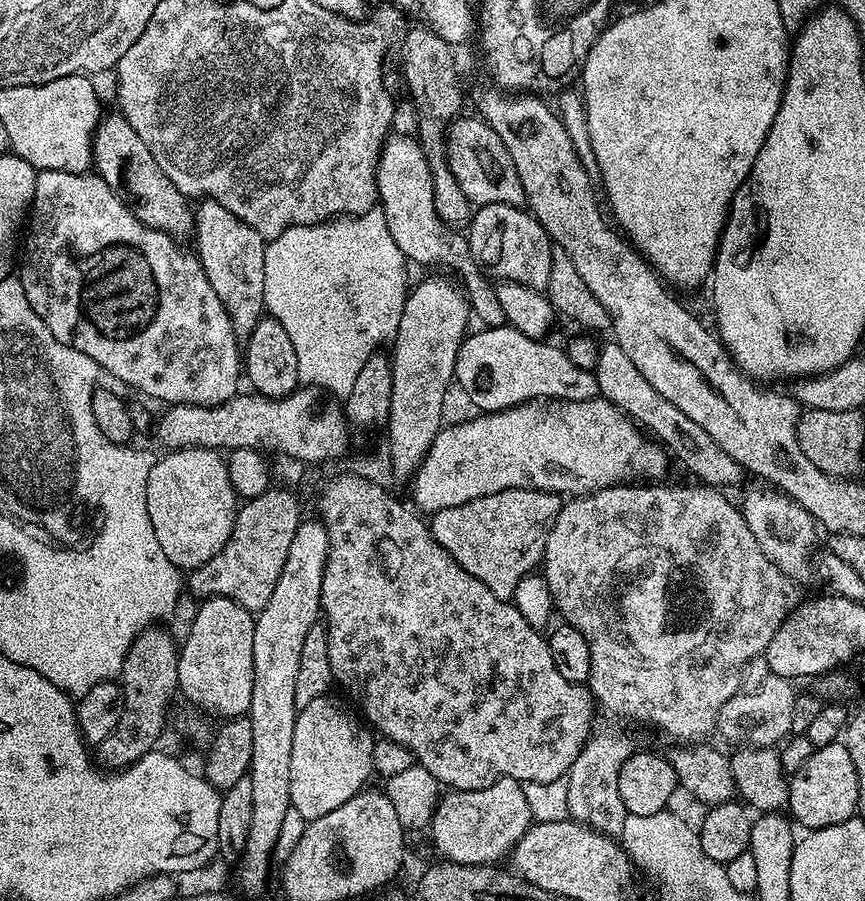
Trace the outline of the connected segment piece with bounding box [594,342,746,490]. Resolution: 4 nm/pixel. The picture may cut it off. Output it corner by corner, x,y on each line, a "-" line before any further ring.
608,342
608,345
605,343
600,349
594,371
600,396
621,408
641,429
651,433
675,459
677,456
684,463
684,468
690,475
697,476
692,478
701,485
717,490
729,490
728,488
734,487
740,479
745,479
746,473
740,464
734,462
734,458
730,458
730,454
726,454
726,450
722,450
722,446
718,446
718,442
714,442
714,438
710,438
710,434
706,434
706,430
702,430
698,422
686,418
686,414
682,414
682,410
678,410
674,402
662,398
662,394
658,394
658,390
654,390
650,382
646,382
646,377
622,351
622,346
615,342

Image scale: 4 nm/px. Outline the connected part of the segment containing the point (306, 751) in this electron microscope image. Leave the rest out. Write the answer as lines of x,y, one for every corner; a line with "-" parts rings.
325,694
314,699
313,702
303,705
296,715
294,726
293,749
290,754
290,796
293,811
300,814
305,821
316,820
322,817
323,814
330,813
331,810
336,810
338,806
349,800
359,793
367,784
366,780
373,775
373,746
375,737
371,729
359,718
359,715
340,698
332,696
333,694

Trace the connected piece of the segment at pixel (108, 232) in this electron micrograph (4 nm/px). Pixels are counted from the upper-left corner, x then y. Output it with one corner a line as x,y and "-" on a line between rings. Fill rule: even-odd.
50,170
49,172
40,172
36,177
36,185
34,186
34,194
32,195
32,207
26,217
26,231
22,236
22,252
24,248
24,257
18,260
18,279
22,290
26,294
26,302
30,302
30,306
34,310
34,314
38,314
38,318
42,318
42,322
46,322
46,326
50,330
50,334
54,334
54,338
58,338
58,342
62,342
66,346
70,346
74,350
82,350
82,354
86,354
86,358
94,358
94,362
100,365
105,373
108,372
116,380
121,380
124,384
129,384
132,388
137,388
145,397
153,396
156,400
165,400
165,405
173,404
193,404
194,406
214,406
229,400
231,396
237,395
236,388
242,384
242,348
234,334
234,326
230,326
230,318
226,314
226,306
222,306
218,294
214,294
214,286
210,286
210,278
206,278
206,274
202,270
199,259
191,251
183,252
179,248
177,241
173,237
167,236
164,232
154,230
150,226
146,226
142,222
138,222
138,218
134,218
134,214
130,214
130,210
120,201
120,197
116,195
114,190
110,190
110,186
106,186
106,182
101,176
89,174
88,172
59,172
58,170

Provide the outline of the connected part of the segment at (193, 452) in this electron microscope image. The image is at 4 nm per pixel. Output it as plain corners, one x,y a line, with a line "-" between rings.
178,448
163,455
150,470
150,478
146,478
146,510
162,554
176,568
191,570
210,562
226,546
236,522
238,497
234,486
230,486
225,457
219,451

